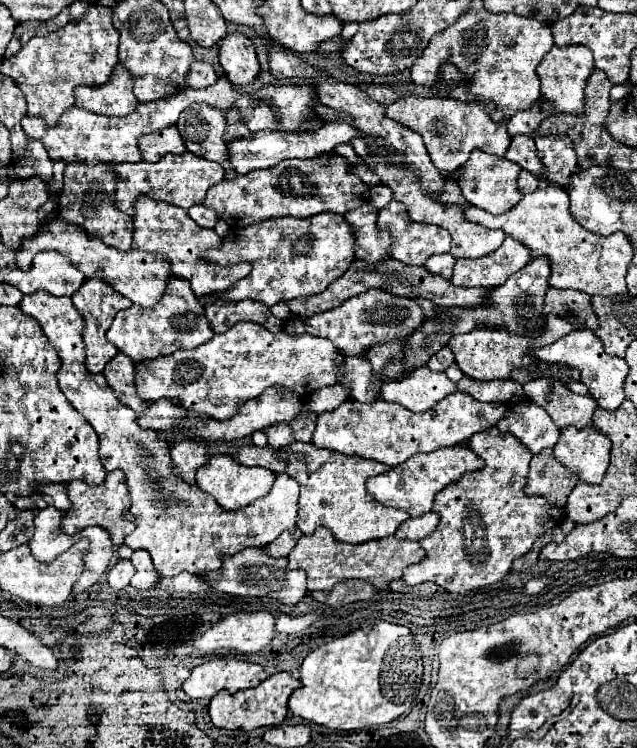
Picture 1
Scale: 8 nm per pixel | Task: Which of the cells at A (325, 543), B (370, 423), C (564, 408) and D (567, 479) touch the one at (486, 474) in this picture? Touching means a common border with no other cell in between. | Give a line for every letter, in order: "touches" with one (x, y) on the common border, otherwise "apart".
A: touches (418, 560)
B: touches (481, 430)
C: apart
D: touches (536, 494)

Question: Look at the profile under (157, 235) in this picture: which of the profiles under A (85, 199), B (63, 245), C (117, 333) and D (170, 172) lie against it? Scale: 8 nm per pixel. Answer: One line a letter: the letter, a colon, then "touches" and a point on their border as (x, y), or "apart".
A: touches (132, 233)
B: touches (156, 253)
C: touches (189, 284)
D: touches (157, 200)

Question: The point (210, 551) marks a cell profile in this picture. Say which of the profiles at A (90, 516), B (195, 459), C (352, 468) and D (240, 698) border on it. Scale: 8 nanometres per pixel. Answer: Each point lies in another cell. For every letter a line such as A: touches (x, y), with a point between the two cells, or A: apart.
A: touches (125, 484)
B: touches (174, 471)
C: touches (298, 496)
D: apart

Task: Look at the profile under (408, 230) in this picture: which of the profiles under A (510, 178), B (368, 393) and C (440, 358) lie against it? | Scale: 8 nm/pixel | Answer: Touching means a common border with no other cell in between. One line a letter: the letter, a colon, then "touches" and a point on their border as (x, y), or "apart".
A: apart
B: apart
C: apart

